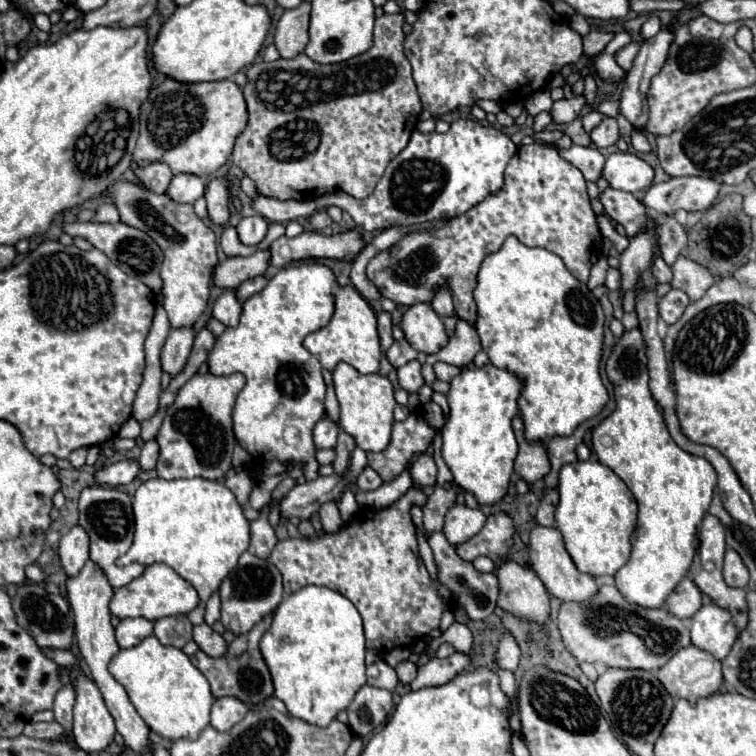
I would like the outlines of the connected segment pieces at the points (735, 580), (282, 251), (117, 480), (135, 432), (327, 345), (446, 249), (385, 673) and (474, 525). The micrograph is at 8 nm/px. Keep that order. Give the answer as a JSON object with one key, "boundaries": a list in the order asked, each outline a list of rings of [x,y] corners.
{"boundaries":[[[[728,548],[726,558],[724,558],[724,580],[726,580],[726,584],[734,586],[734,588],[746,588],[748,578],[750,578],[748,568],[744,566],[738,552]]],[[[354,230],[336,234],[336,236],[324,236],[318,232],[302,232],[296,238],[278,238],[272,246],[272,266],[284,268],[286,264],[294,260],[304,258],[340,258],[340,260],[354,260],[358,252],[364,248],[362,236]]],[[[120,460],[120,462],[96,472],[96,480],[98,480],[98,484],[108,484],[108,486],[130,484],[140,474],[140,470],[142,468],[136,460]]],[[[128,420],[122,428],[120,428],[120,432],[118,432],[118,436],[120,438],[138,438],[140,436],[140,422],[138,420]]],[[[354,286],[338,288],[334,298],[336,298],[336,310],[334,310],[332,320],[324,328],[308,334],[304,338],[304,346],[308,348],[310,354],[314,354],[320,360],[322,368],[330,372],[336,368],[338,362],[346,362],[354,366],[360,374],[376,374],[380,368],[382,352],[380,352],[380,338],[376,330],[374,310]]],[[[536,144],[520,146],[508,162],[504,188],[496,196],[488,196],[466,214],[450,218],[442,228],[408,232],[390,250],[368,262],[366,276],[384,298],[404,306],[430,302],[438,288],[446,286],[458,318],[474,326],[476,302],[472,292],[480,264],[488,254],[500,250],[508,236],[516,236],[526,246],[540,246],[558,254],[576,280],[588,282],[592,262],[602,254],[602,234],[582,172],[562,160],[558,150]]],[[[378,660],[372,666],[368,666],[366,674],[368,674],[368,684],[376,686],[376,688],[384,688],[384,690],[392,692],[398,684],[396,670],[392,666],[388,666],[384,660]]],[[[454,504],[446,514],[444,536],[452,546],[470,540],[486,522],[486,514],[480,508],[468,508],[466,504]]]]}

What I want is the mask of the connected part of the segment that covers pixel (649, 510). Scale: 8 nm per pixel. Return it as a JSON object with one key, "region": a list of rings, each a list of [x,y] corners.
{"region":[[[638,328],[624,332],[624,336],[614,344],[614,350],[606,362],[606,372],[616,392],[616,408],[614,412],[600,422],[592,432],[592,446],[598,460],[612,468],[624,484],[630,488],[638,502],[638,520],[634,534],[630,538],[632,552],[628,562],[614,574],[616,588],[624,596],[626,602],[642,606],[642,608],[662,608],[668,594],[674,592],[678,582],[686,576],[692,558],[698,550],[698,528],[708,512],[712,502],[712,492],[716,486],[716,472],[712,464],[700,456],[692,456],[684,452],[668,434],[662,412],[648,390],[648,368],[646,368],[646,348]]]}

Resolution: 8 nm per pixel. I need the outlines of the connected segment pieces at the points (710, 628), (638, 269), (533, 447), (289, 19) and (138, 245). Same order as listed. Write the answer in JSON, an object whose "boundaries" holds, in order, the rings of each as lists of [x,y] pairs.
{"boundaries":[[[[718,604],[702,606],[690,622],[692,644],[710,652],[712,656],[716,656],[716,660],[724,660],[728,656],[734,640],[740,634],[732,614]]],[[[646,230],[636,238],[630,238],[630,246],[620,254],[620,276],[622,294],[632,290],[644,270],[652,266],[652,246],[656,244],[654,230]]],[[[520,416],[512,420],[512,428],[518,440],[518,458],[514,464],[514,472],[526,484],[534,484],[536,480],[542,480],[550,472],[548,454],[540,442],[528,442],[524,438],[524,422]]],[[[302,2],[298,8],[286,10],[276,26],[274,44],[282,58],[290,60],[304,52],[308,44],[308,20],[310,20],[310,4]]],[[[70,222],[64,224],[62,230],[70,236],[82,236],[86,240],[90,240],[98,250],[102,250],[120,270],[124,270],[128,276],[140,278],[152,292],[160,292],[162,290],[162,278],[160,278],[160,266],[162,266],[162,250],[160,246],[146,234],[140,232],[138,228],[126,226],[122,222],[118,224],[92,224],[92,222]]]]}

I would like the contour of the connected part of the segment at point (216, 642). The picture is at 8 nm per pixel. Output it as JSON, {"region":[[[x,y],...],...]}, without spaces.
{"region":[[[200,624],[192,628],[192,640],[200,646],[202,652],[206,652],[208,656],[216,658],[216,656],[224,656],[228,644],[224,642],[224,638],[220,634],[216,634],[208,624]]]}

